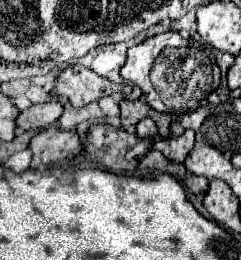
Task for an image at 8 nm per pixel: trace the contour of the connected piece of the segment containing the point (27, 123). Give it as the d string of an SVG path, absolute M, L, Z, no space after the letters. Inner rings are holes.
M58 101L38 103L38 105L32 105L26 111L22 111L16 119L16 125L24 131L28 131L28 129L46 129L54 121L58 121L60 115L62 115L62 103L58 103Z

